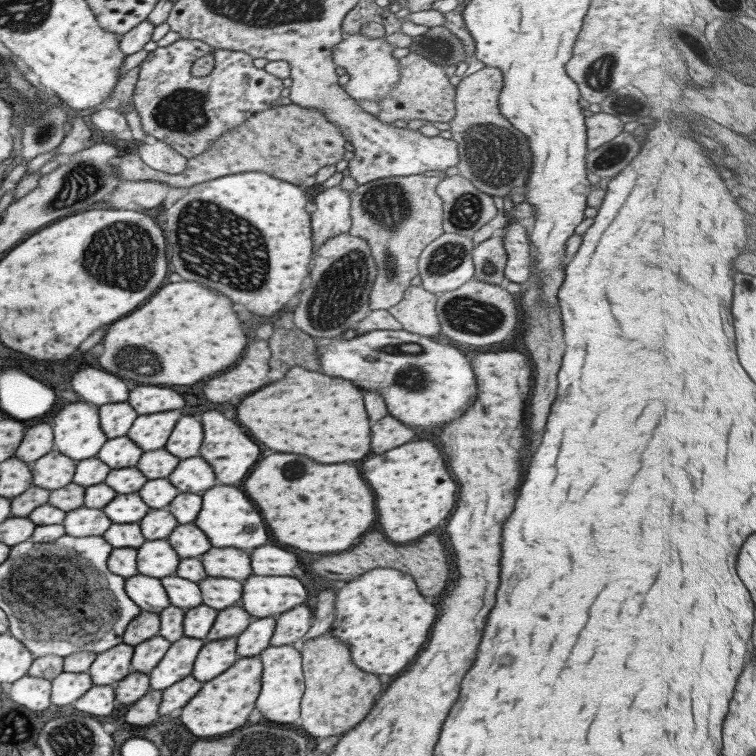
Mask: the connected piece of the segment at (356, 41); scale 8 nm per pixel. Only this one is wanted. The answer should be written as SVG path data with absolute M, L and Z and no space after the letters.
M354 34L353 36L343 39L333 48L333 61L335 66L341 66L350 74L350 80L343 86L354 100L379 101L379 98L388 96L389 92L395 87L399 81L398 59L392 55L392 47L386 38L368 39L362 34Z

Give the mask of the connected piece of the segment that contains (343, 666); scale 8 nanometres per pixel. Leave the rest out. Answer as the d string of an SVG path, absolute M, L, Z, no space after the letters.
M332 634L316 635L303 642L300 651L305 676L305 691L301 698L302 728L312 738L328 738L358 726L368 716L382 690L380 678L356 668L350 650L340 640L334 640Z

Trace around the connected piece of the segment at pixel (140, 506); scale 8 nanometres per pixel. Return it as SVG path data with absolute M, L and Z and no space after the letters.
M130 492L117 494L102 510L114 524L132 524L144 519L151 508L138 493Z

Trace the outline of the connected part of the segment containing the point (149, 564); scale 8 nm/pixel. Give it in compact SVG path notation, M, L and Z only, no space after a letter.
M167 539L145 540L144 544L137 548L137 569L144 576L152 576L157 579L172 576L177 571L180 561L181 558Z

